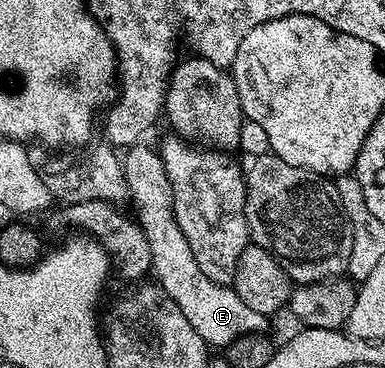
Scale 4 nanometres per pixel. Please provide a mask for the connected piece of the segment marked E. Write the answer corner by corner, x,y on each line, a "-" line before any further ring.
136,144
122,155
124,178
128,182
130,201
135,202
134,215
152,250
151,271
154,281
181,308
185,320
193,324
193,332
201,336
208,347
226,348
233,340
246,334
262,334
268,328
268,315
249,308
230,285
209,280
201,272
201,264
193,260
193,248
185,240
185,232
177,224
173,212
173,188
169,188
169,176
165,176
165,164
159,158
158,149
151,150
144,144

